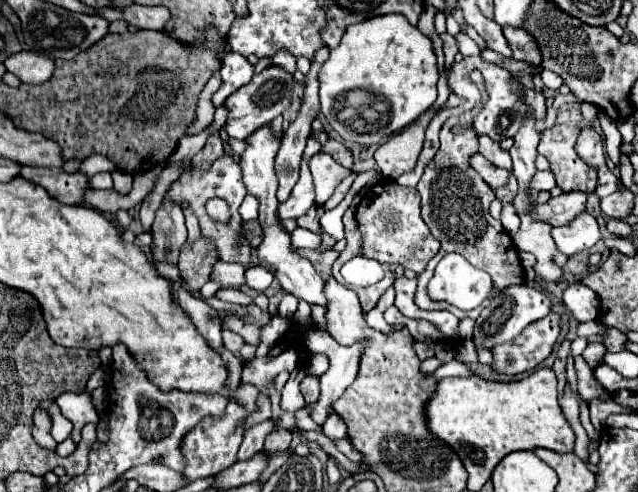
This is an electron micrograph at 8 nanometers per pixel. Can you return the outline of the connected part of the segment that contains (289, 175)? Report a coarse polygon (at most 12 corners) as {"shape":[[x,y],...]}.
{"shape":[[322,47],[306,75],[298,119],[286,129],[276,155],[278,201],[298,181],[300,157],[316,117],[318,73],[328,57]]}

